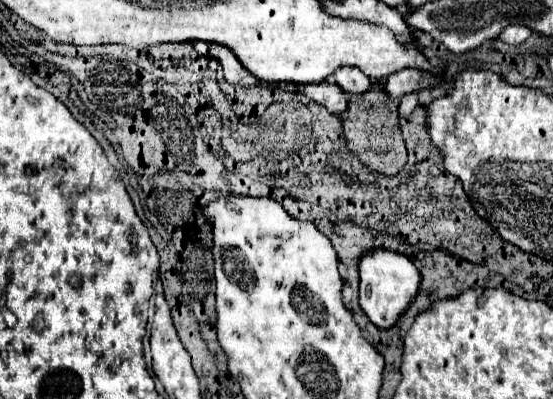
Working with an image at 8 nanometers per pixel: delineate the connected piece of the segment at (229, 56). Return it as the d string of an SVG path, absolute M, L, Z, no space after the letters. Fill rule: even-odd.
M209 45L209 53L207 57L217 59L223 65L225 71L225 79L233 85L241 85L241 87L253 87L257 85L257 79L237 61L237 57L223 45Z

